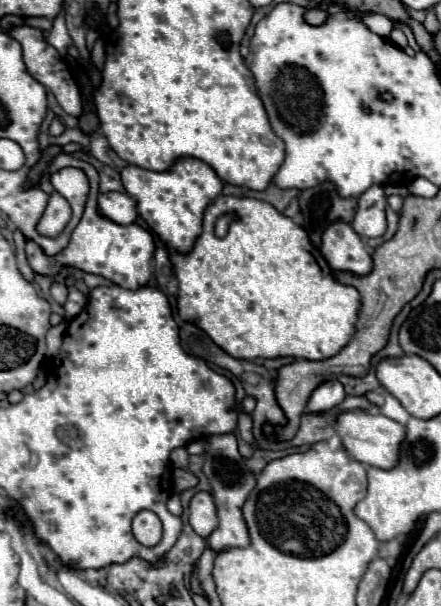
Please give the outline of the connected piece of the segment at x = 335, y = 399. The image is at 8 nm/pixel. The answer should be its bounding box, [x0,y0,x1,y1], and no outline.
[306,380,346,412]

